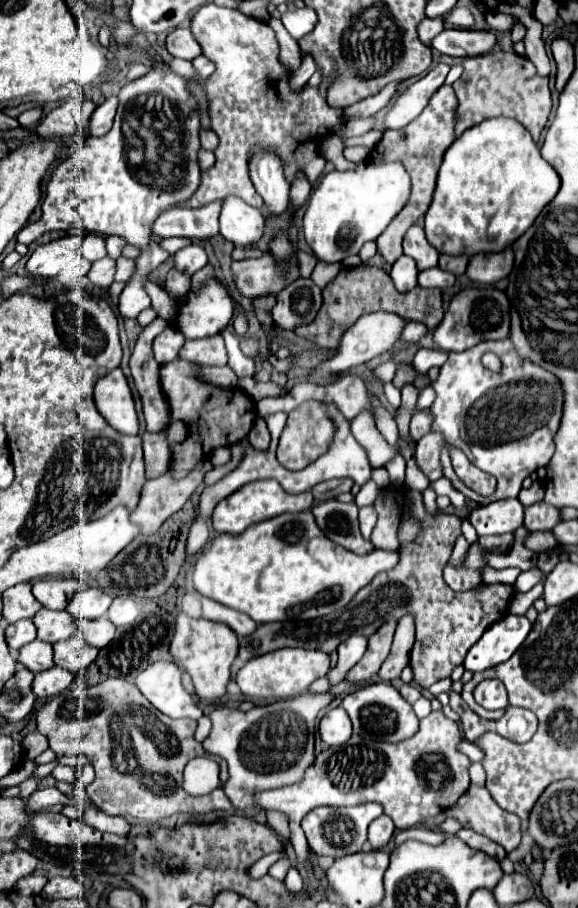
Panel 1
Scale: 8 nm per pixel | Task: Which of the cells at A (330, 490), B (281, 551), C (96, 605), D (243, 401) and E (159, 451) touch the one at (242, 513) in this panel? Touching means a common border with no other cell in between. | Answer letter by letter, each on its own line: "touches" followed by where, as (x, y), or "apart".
A: touches (312, 496)
B: touches (263, 520)
C: apart
D: apart
E: apart

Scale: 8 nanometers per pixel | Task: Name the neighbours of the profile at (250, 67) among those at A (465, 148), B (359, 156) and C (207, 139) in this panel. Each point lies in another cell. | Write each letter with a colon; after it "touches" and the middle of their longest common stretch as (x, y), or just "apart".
A: apart
B: touches (360, 145)
C: touches (217, 137)

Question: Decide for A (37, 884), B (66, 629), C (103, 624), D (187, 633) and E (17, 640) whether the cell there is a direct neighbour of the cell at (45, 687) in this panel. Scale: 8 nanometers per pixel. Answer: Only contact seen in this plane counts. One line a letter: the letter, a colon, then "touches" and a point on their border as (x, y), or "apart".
A: apart
B: apart
C: apart
D: apart
E: apart

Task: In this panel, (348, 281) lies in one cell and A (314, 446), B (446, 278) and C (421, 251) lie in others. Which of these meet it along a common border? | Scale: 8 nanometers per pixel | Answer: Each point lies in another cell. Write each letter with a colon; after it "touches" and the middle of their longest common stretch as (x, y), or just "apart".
A: apart
B: touches (430, 288)
C: apart

